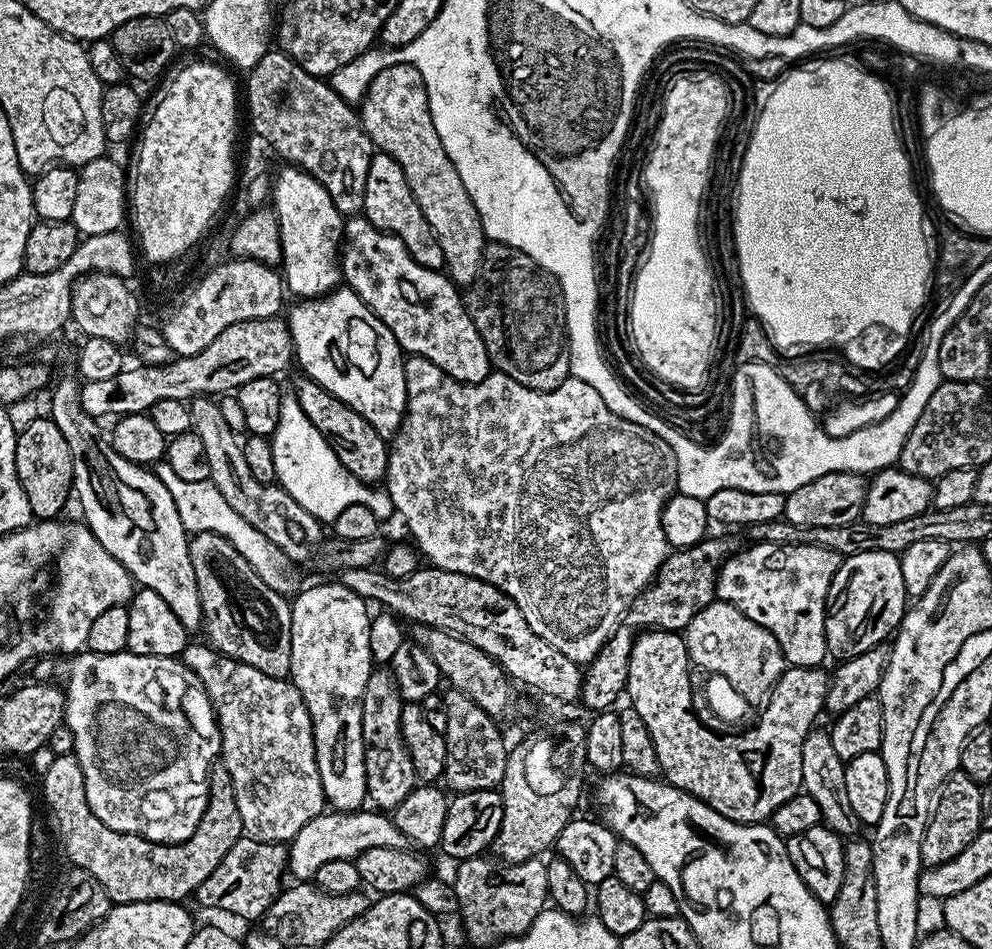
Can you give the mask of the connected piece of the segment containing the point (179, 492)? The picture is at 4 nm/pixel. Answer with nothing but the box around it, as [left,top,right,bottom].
[154,462,293,594]

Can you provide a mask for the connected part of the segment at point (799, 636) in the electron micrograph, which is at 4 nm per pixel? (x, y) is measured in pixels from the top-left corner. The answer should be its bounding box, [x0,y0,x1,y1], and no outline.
[716,542,841,668]

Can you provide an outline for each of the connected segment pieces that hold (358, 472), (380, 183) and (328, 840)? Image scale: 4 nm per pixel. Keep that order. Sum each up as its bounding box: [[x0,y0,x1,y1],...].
[[294,378,389,486],[362,150,444,272],[288,810,405,882]]

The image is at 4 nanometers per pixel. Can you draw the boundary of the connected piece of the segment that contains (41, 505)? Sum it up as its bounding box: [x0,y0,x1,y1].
[16,418,74,521]

